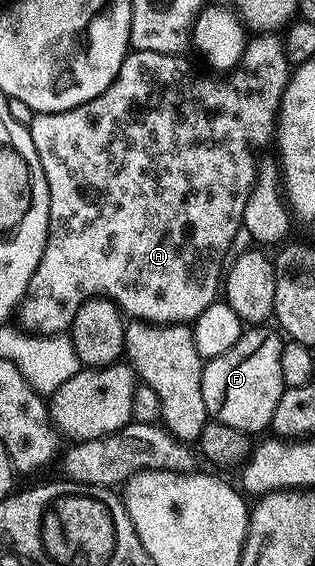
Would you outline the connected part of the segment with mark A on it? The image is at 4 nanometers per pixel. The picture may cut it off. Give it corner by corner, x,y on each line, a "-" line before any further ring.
262,33
261,40
263,40
263,68
257,69
256,72
236,71
230,77
231,84
218,84
207,76
198,76
194,66
186,60
186,55
131,50
121,62
121,70
117,70
117,78
113,78
111,85
103,93
97,94
97,98
68,112
36,114
29,127
33,146
37,146
37,158
41,158
41,170
45,170
45,178
49,186
49,226
41,262
37,270
33,270
33,278
29,278
27,295
17,309
18,315
20,317
23,315
21,324
24,329
44,334
66,333
74,322
74,315
77,314
78,308
87,299
93,297
107,297
128,317
152,324
193,322
209,305
216,303
221,292
221,281
225,276
227,251
230,250
235,235
238,232
240,234
243,228
246,203
249,202
256,183
259,172
257,171
258,152
270,140
272,143
276,139
279,109
283,107
283,95
293,71
291,59
287,57
286,43
276,33

